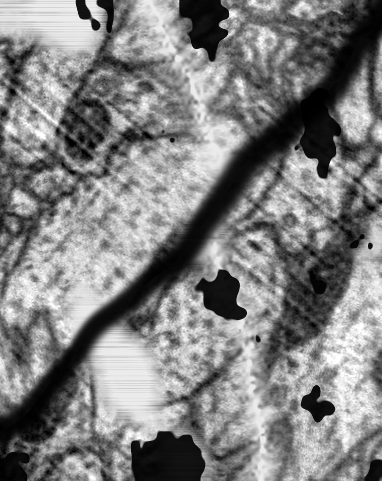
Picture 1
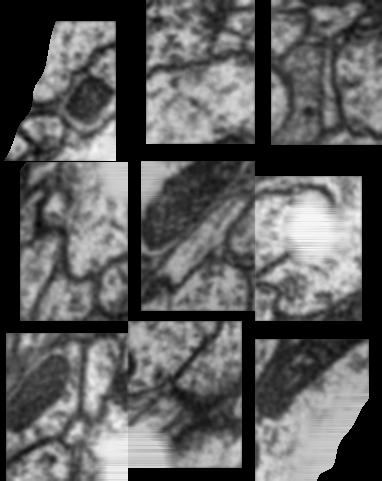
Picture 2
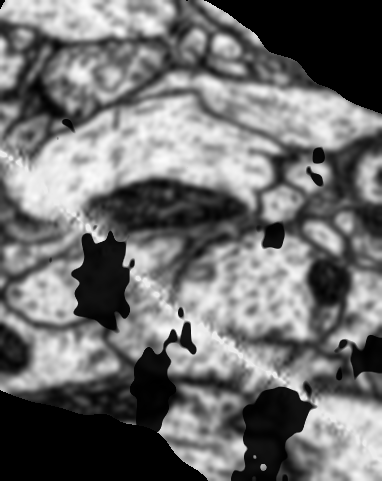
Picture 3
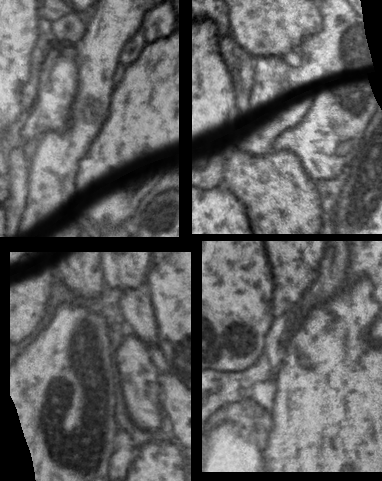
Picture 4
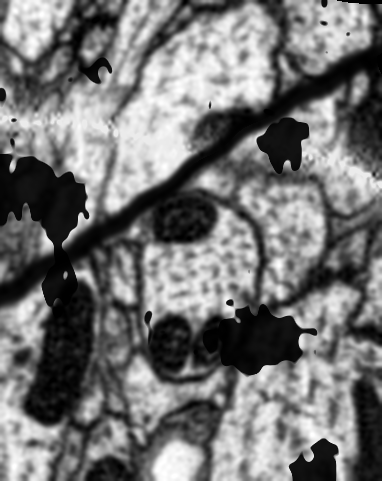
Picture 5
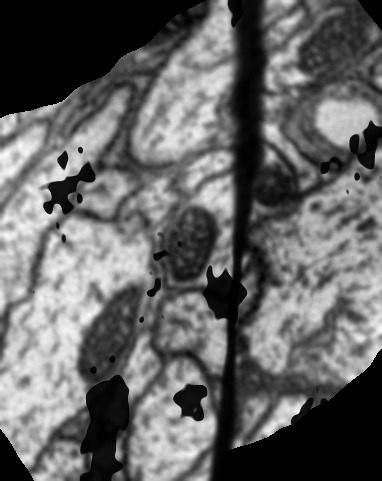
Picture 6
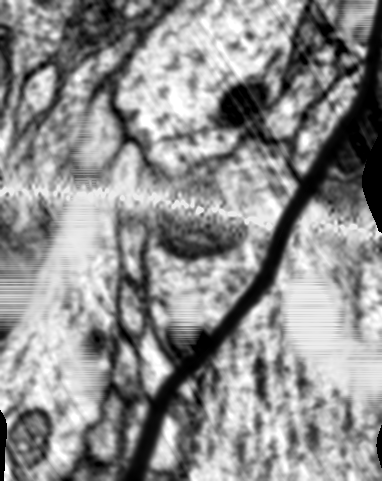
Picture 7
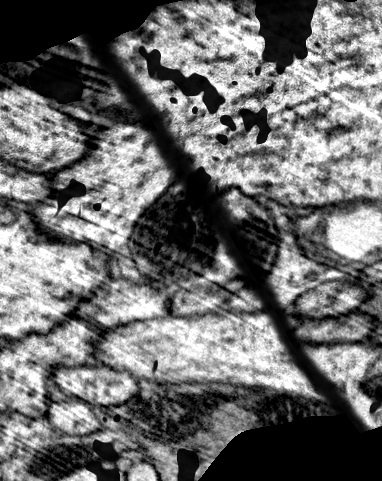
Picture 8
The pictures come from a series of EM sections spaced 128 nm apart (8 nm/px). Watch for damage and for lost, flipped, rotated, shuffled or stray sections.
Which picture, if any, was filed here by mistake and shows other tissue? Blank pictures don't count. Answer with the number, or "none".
none

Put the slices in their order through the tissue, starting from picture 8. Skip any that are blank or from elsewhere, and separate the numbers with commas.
8, 7, 6, 5, 4, 3, 2, 1

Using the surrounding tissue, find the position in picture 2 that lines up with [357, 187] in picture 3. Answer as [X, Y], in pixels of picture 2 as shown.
[53, 315]

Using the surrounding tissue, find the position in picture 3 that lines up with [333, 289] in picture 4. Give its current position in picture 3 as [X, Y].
[217, 387]

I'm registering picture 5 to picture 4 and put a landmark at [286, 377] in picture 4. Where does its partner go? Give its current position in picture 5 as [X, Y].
[249, 390]

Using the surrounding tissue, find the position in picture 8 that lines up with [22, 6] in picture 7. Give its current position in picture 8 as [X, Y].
[13, 461]

